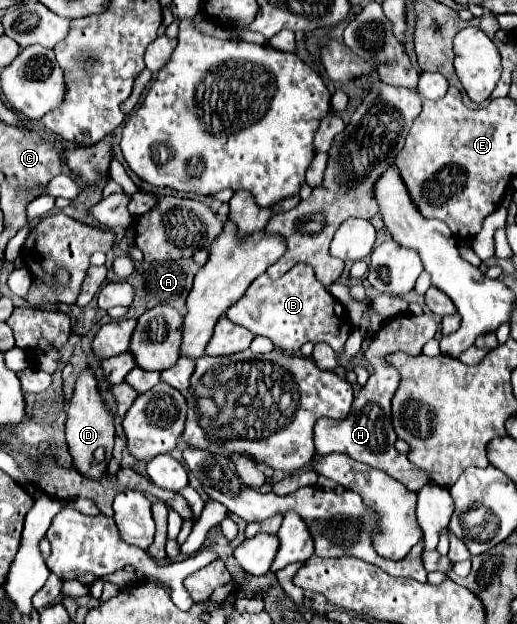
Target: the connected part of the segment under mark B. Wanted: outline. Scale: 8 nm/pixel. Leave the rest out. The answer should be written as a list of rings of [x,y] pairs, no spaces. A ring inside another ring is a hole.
[[[309,264],[293,266],[279,280],[271,280],[267,274],[261,274],[247,288],[245,296],[227,310],[227,318],[231,322],[247,328],[253,334],[267,336],[275,348],[281,348],[289,354],[299,352],[305,342],[327,342],[335,354],[341,356],[347,336],[353,328],[351,320],[345,316],[345,306],[327,292]]]

